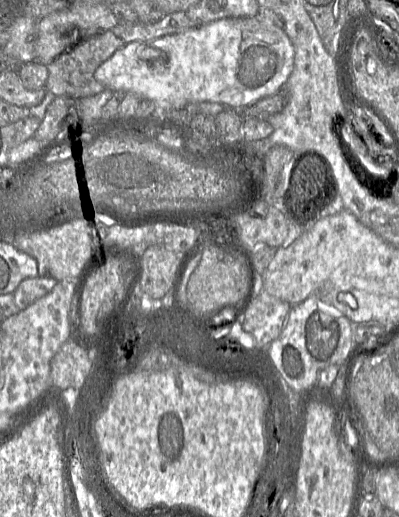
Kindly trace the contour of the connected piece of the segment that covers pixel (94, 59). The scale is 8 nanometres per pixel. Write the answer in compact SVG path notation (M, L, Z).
M112 31L93 36L76 45L73 49L66 51L55 58L48 66L48 78L45 85L45 96L42 102L34 107L29 107L30 116L42 119L46 110L55 96L68 96L73 98L89 97L105 90L95 78L95 72L99 66L108 60L118 49L126 45L121 37Z

